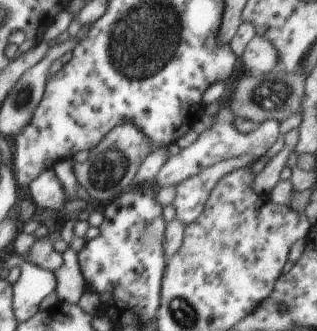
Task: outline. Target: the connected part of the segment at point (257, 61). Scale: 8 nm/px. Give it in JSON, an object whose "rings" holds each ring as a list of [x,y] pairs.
{"rings":[[[256,35],[248,43],[241,61],[246,70],[256,75],[262,75],[278,69],[279,54],[275,45],[264,36]]]}

